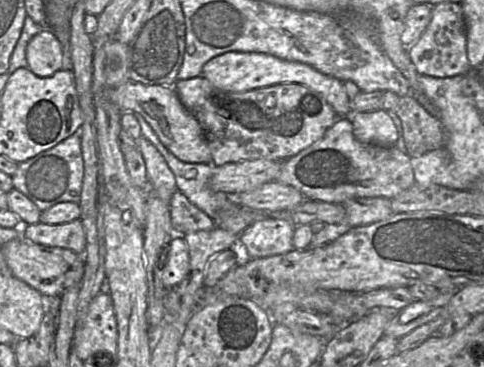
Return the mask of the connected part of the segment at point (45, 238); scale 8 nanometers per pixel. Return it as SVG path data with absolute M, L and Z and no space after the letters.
M81 220L63 224L36 223L25 227L23 237L33 243L69 249L83 255L86 248L86 236Z

